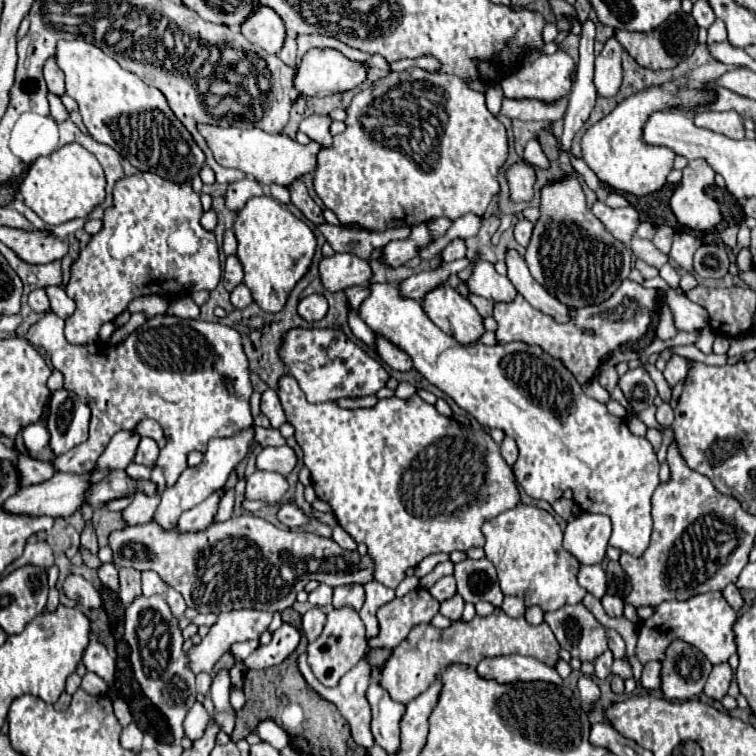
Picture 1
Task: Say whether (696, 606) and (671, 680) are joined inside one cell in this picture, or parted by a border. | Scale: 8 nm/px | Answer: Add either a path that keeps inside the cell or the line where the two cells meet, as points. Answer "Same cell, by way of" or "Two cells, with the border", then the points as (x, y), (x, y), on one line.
Two cells, with the border (661, 661), (661, 659), (664, 659), (669, 643), (677, 639), (683, 639), (684, 642), (699, 648), (713, 665)

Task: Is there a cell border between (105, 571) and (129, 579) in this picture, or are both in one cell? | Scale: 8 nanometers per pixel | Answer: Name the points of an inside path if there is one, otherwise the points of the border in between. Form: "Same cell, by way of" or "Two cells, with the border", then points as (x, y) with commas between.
Two cells, with the border (118, 569), (120, 581), (119, 592)

